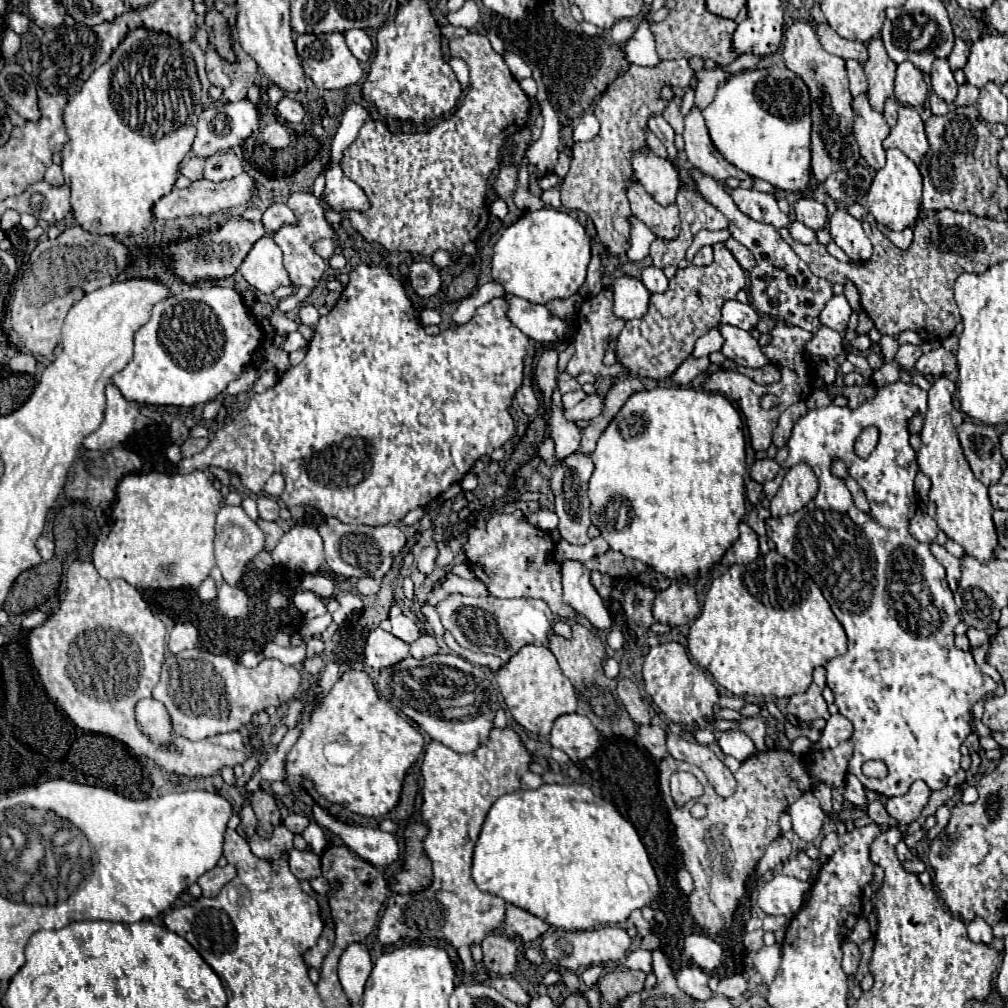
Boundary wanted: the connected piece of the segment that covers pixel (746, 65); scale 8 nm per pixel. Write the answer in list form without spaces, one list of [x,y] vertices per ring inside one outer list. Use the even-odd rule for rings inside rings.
[[[745,53],[745,55],[741,55],[735,63],[727,65],[727,67],[725,67],[725,71],[729,71],[729,73],[737,73],[737,71],[741,71],[741,69],[753,69],[753,67],[757,67],[757,65],[759,65],[759,61],[761,61],[761,59],[763,59],[761,55]]]

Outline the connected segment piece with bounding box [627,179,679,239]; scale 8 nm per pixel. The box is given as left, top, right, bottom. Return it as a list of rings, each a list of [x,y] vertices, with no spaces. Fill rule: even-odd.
[[[631,181],[631,185],[627,187],[627,199],[631,203],[631,211],[635,217],[639,217],[641,221],[645,221],[645,225],[649,225],[649,229],[653,229],[653,233],[661,239],[675,239],[679,233],[679,213],[677,213],[677,205],[669,205],[663,207],[659,205],[645,189],[639,181]]]

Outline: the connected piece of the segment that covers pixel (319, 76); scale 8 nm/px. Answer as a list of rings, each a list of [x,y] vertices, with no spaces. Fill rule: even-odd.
[[[323,33],[323,35],[299,35],[295,39],[297,43],[297,53],[301,59],[301,65],[305,69],[305,75],[319,87],[319,89],[343,89],[349,85],[355,85],[361,77],[361,65],[359,61],[353,57],[353,53],[349,53],[345,39],[341,33]]]

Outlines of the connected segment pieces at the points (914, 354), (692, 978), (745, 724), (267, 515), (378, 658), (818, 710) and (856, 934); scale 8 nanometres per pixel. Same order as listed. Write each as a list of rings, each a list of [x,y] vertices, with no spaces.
[[[901,345],[897,355],[895,355],[895,363],[901,367],[901,369],[913,369],[917,359],[921,357],[923,349],[917,347],[917,345]]]
[[[697,965],[683,967],[677,973],[677,985],[679,985],[679,989],[685,991],[689,997],[699,999],[699,1001],[705,1001],[705,999],[709,999],[713,995],[711,989],[709,989],[709,985],[707,985],[707,981],[709,981],[709,973],[703,971]]]
[[[747,717],[747,719],[741,719],[741,721],[717,721],[715,723],[715,729],[719,731],[727,731],[727,729],[741,729],[745,731],[753,741],[755,741],[755,747],[757,751],[765,751],[765,721],[759,719],[759,717]]]
[[[259,497],[257,499],[257,507],[259,507],[259,517],[265,521],[277,521],[279,517],[279,505],[275,499],[271,497]]]
[[[375,629],[367,637],[367,647],[365,647],[365,665],[379,671],[383,667],[391,667],[399,661],[409,657],[409,645],[395,635]]]
[[[817,667],[815,673],[813,673],[813,683],[809,685],[809,689],[801,695],[793,695],[789,697],[789,703],[787,703],[787,711],[789,713],[795,713],[795,717],[799,721],[805,721],[805,715],[829,715],[827,711],[827,703],[825,699],[821,697],[821,691],[825,687],[825,669],[823,667]]]
[[[861,917],[861,919],[857,921],[857,925],[853,927],[853,931],[851,931],[849,939],[851,939],[851,941],[855,941],[857,945],[861,945],[861,943],[863,943],[863,941],[867,941],[867,939],[871,939],[869,923],[867,923],[867,919],[865,919],[865,917]]]

